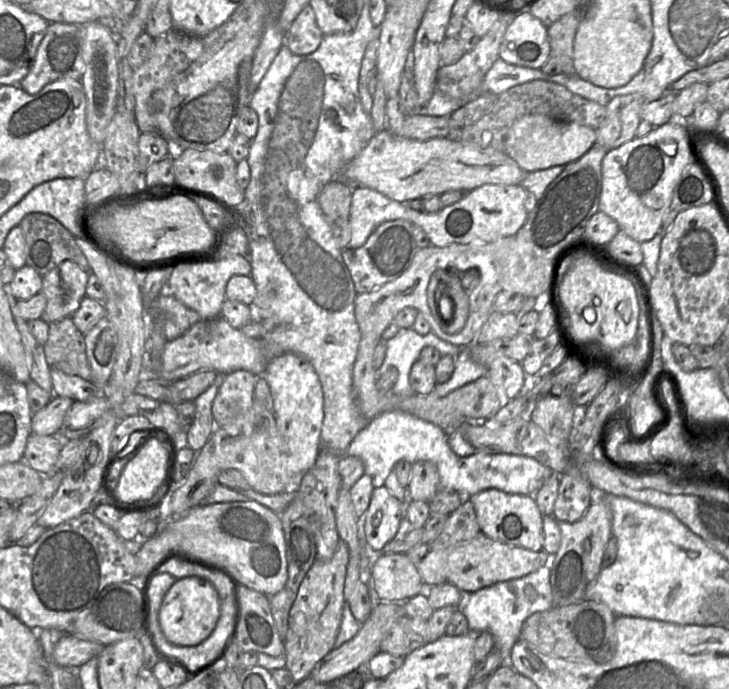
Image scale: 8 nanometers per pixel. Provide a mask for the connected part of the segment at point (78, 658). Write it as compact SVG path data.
M64 634L53 651L55 662L65 668L79 668L95 656L99 656L106 645L82 640L71 634Z

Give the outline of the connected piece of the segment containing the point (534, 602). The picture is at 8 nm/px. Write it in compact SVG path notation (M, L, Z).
M550 565L523 577L497 582L468 594L462 603L461 611L468 620L469 631L489 632L494 638L494 647L502 657L502 665L512 667L510 652L521 639L524 621L536 612L554 607L550 586Z

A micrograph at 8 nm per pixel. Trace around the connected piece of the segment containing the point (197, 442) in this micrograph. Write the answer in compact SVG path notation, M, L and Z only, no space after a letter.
M218 373L213 384L194 400L195 417L186 429L188 446L194 451L199 451L214 431L212 403L226 375Z

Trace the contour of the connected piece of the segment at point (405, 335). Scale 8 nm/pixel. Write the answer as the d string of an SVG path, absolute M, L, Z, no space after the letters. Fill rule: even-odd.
M400 328L398 333L387 340L387 349L379 374L383 375L389 368L398 370L398 378L392 391L401 396L411 396L415 393L410 385L410 373L413 364L420 359L421 351L426 346L438 349L442 356L457 356L462 347L442 340L432 331L421 335L413 328Z

